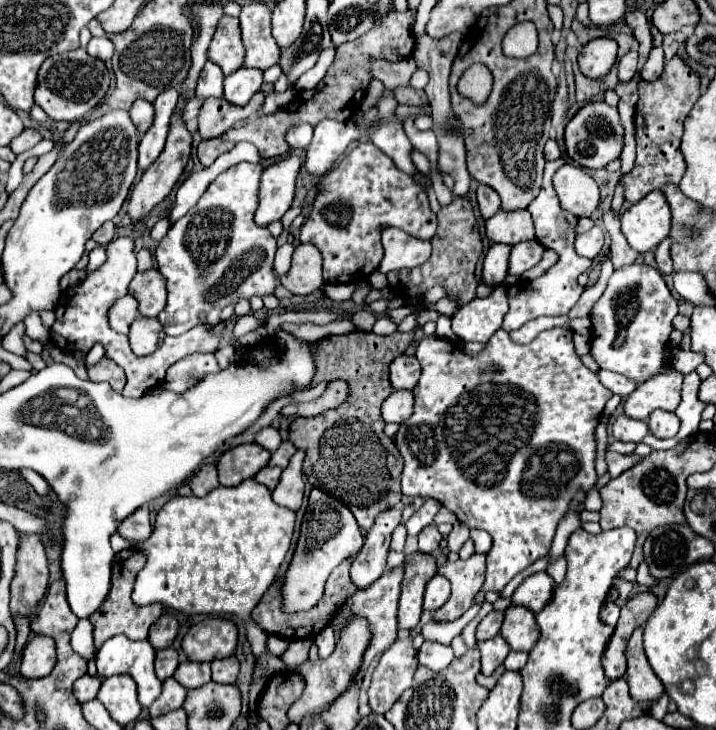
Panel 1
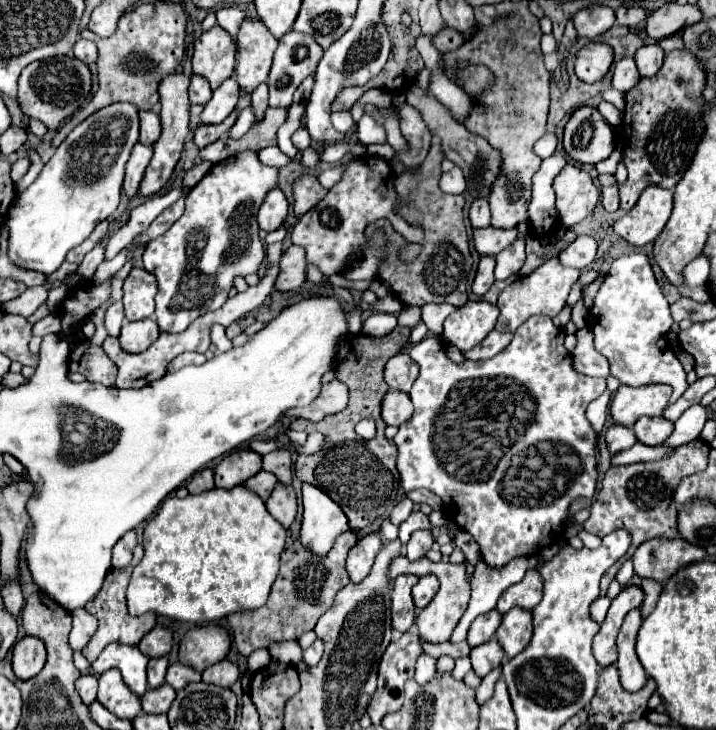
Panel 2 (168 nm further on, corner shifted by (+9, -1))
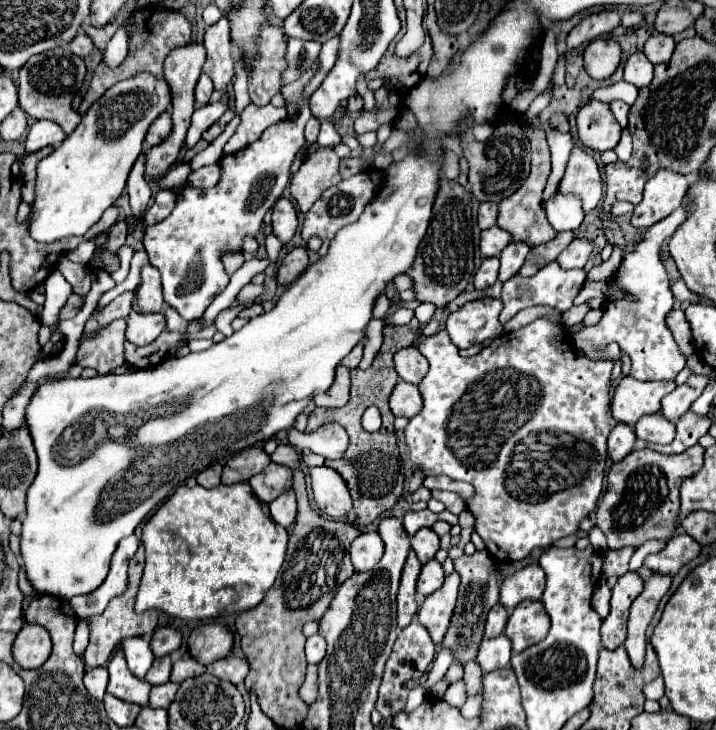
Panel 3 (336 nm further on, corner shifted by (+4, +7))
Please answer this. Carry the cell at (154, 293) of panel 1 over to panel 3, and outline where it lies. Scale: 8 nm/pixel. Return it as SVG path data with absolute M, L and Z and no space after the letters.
M151 264L141 268L141 280L135 290L133 310L135 312L161 312L163 296L161 296L161 278L159 270Z

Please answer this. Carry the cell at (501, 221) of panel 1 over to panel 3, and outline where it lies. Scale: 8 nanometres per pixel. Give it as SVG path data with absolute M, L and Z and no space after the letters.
M493 226L489 230L481 232L481 254L483 256L499 256L503 248L511 242L511 234L505 232L499 226Z

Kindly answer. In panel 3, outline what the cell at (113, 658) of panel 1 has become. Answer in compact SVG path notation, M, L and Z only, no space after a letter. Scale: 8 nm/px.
M127 638L121 644L121 650L127 658L127 666L129 670L137 676L143 678L147 674L147 670L153 664L153 652L149 648L149 642L145 638Z

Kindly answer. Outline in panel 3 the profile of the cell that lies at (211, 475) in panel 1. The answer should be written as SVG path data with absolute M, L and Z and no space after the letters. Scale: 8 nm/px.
M218 463L211 465L207 470L203 470L203 472L197 474L197 482L199 482L203 488L213 488L213 486L217 486L217 484L221 483L222 469L223 467Z

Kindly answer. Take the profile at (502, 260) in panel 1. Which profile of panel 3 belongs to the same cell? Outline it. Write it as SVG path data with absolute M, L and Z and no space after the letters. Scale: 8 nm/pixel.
M483 258L481 268L475 274L475 288L485 290L497 282L497 270L499 270L499 258Z

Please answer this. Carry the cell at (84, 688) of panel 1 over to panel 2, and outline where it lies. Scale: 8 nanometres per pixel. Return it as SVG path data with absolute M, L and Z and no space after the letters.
M86 674L86 676L80 676L76 680L76 690L82 698L82 702L86 706L90 706L94 700L96 700L96 692L98 692L98 678L94 674Z

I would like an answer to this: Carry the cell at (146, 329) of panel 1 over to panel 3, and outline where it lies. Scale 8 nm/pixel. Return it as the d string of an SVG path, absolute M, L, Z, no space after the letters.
M131 312L127 318L127 340L135 346L151 344L165 330L163 314L139 314Z

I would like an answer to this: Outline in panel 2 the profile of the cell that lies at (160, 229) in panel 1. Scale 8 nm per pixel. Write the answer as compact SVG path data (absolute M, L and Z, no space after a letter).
M128 249L121 250L112 260L104 260L97 268L92 281L102 283L111 278L127 262Z

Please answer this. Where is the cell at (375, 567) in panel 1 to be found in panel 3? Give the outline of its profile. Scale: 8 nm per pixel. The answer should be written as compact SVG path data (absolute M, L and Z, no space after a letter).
M365 532L351 542L351 562L355 572L371 570L383 556L383 540L377 532Z

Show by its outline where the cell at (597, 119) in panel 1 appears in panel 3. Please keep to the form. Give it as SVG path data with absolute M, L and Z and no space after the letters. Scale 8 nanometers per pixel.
M591 100L577 112L577 134L585 148L595 152L613 150L621 138L621 126L609 110L609 104Z

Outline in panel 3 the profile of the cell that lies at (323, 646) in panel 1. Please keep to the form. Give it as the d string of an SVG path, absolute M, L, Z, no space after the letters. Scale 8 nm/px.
M315 634L315 636L307 638L307 646L305 646L307 662L311 662L311 664L319 664L319 662L323 660L323 656L325 656L325 648L327 648L327 646L325 646L323 636Z

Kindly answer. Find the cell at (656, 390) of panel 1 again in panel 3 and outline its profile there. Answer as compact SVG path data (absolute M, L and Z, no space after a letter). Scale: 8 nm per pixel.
M633 376L621 378L615 388L611 414L617 422L637 424L645 414L655 414L661 410L661 398L675 390L675 382L639 382Z

